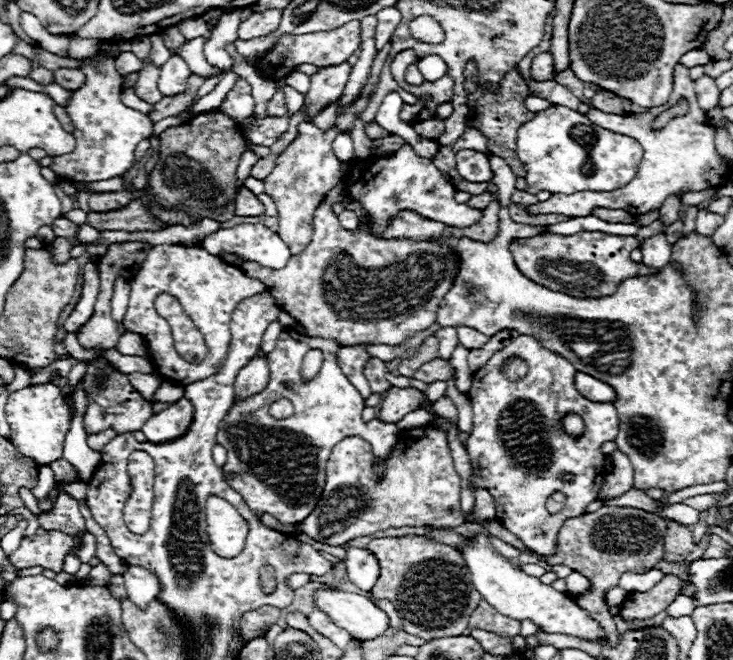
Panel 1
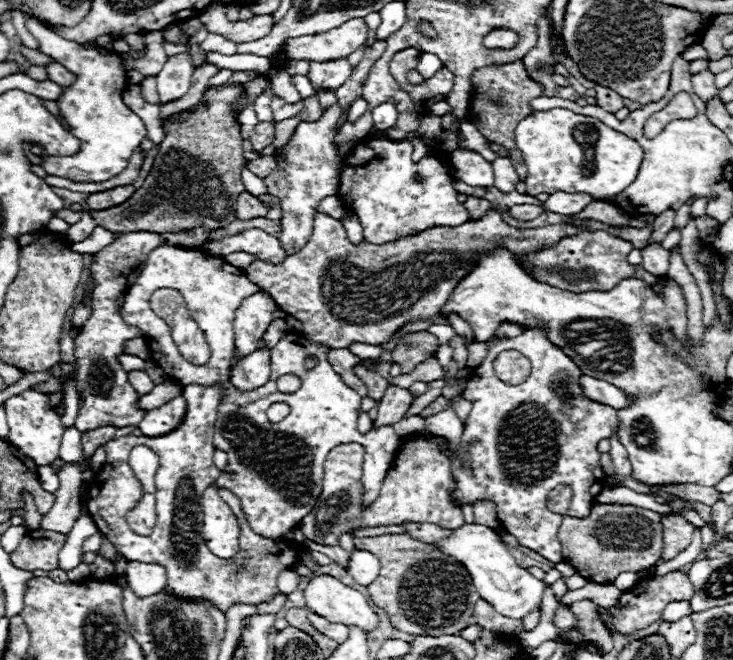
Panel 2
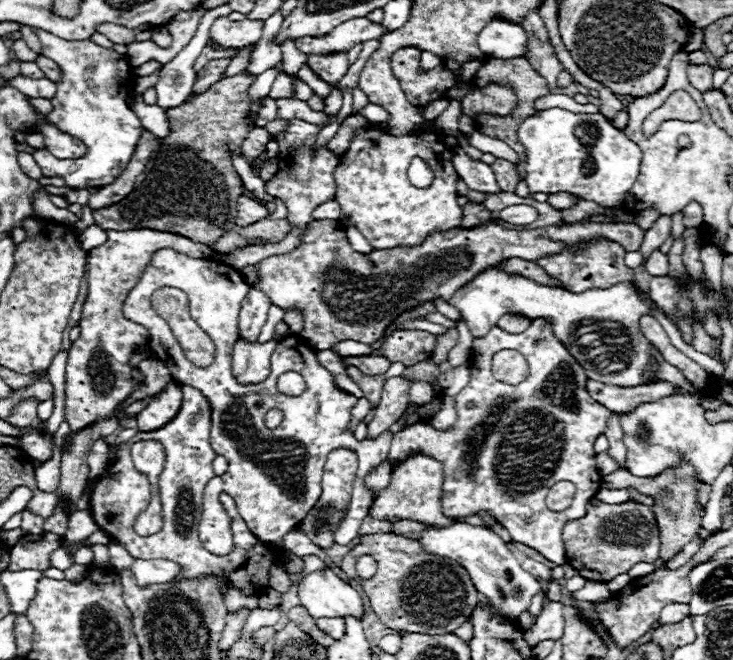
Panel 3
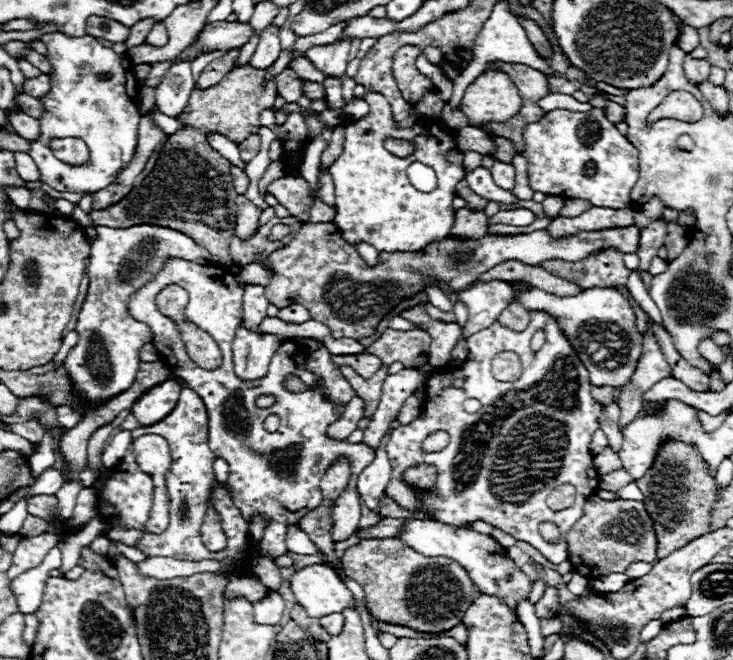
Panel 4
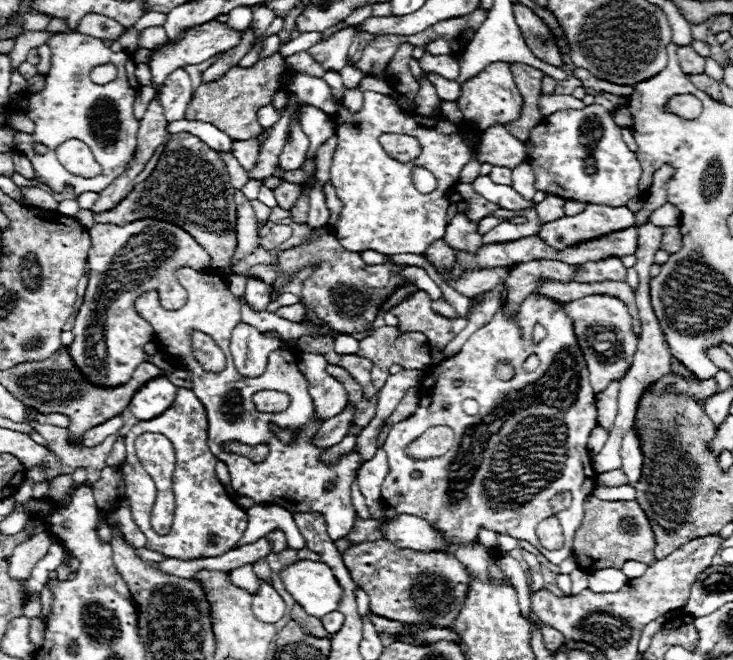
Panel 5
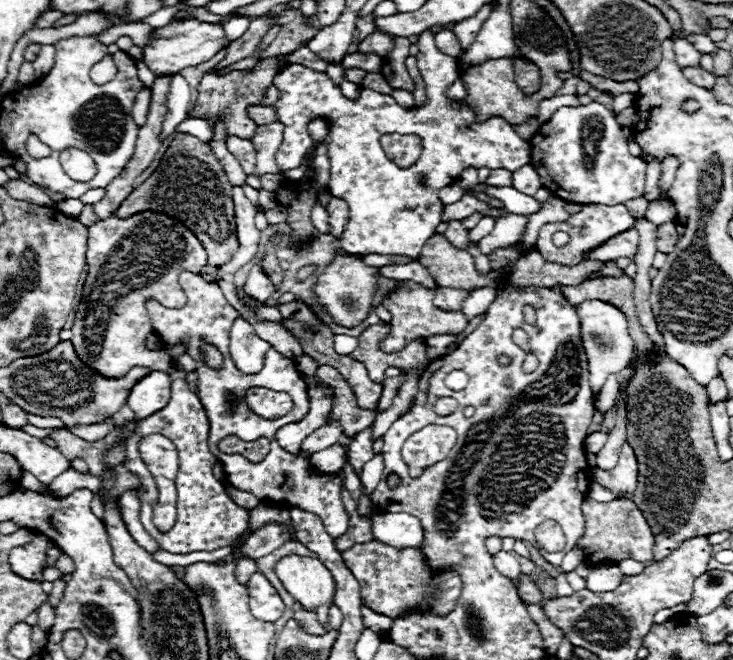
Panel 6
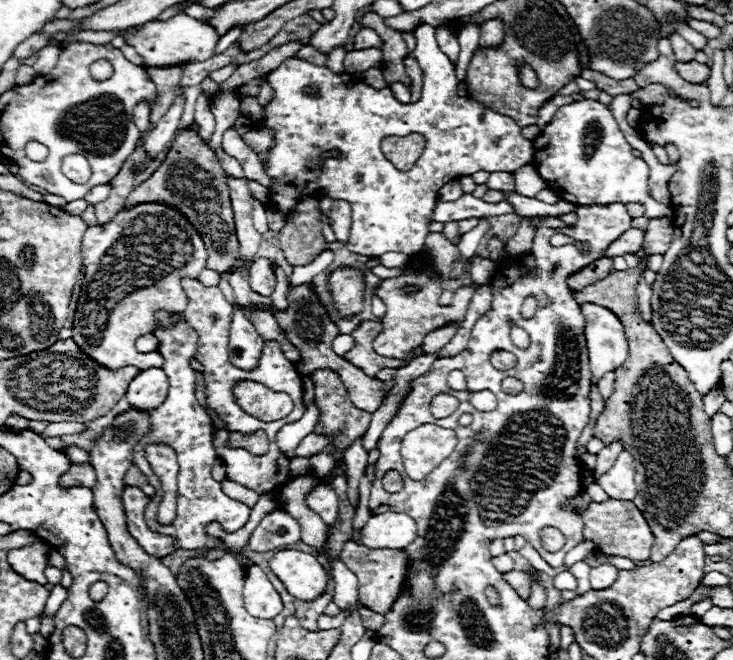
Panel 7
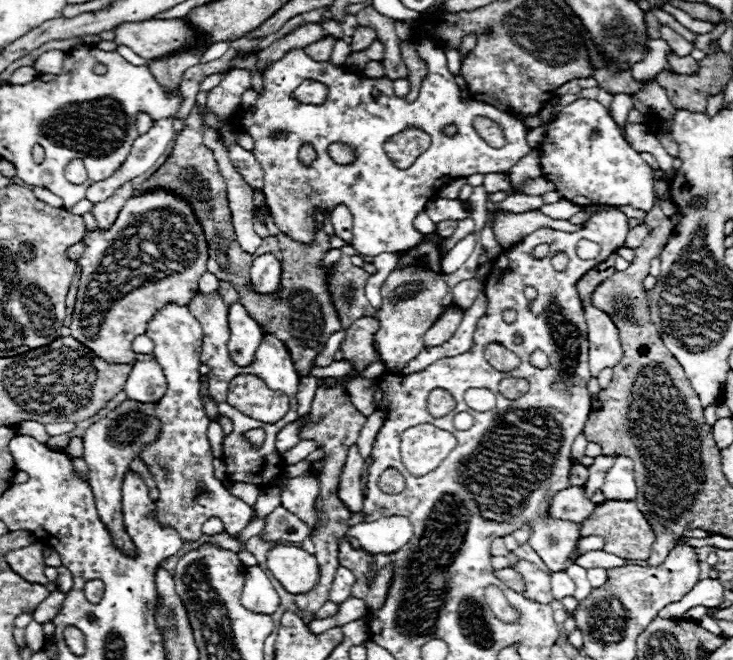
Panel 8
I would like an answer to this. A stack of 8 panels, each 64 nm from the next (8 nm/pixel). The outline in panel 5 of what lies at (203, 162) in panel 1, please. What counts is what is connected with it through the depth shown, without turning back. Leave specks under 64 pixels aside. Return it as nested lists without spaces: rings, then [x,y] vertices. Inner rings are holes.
[[[274,54],[272,58],[260,60],[256,62],[252,68],[240,68],[234,66],[230,68],[222,80],[218,82],[208,82],[208,84],[200,84],[198,90],[194,92],[186,116],[196,116],[196,120],[214,124],[216,128],[220,128],[222,132],[226,132],[230,138],[234,140],[246,140],[246,138],[254,138],[262,132],[262,126],[256,120],[256,112],[262,106],[272,104],[272,96],[274,92],[280,88],[278,84],[278,76],[286,70],[286,62],[282,60],[280,54]],[[174,134],[170,142],[164,146],[164,152],[154,168],[154,172],[140,182],[118,206],[112,210],[106,210],[102,214],[94,214],[96,222],[102,224],[128,224],[142,218],[154,218],[164,220],[170,224],[176,224],[184,228],[190,236],[196,238],[196,242],[208,250],[212,256],[212,268],[224,268],[230,264],[232,254],[236,250],[236,204],[234,204],[234,188],[230,186],[230,178],[226,172],[224,162],[220,160],[216,150],[210,150],[198,136],[192,134]]]

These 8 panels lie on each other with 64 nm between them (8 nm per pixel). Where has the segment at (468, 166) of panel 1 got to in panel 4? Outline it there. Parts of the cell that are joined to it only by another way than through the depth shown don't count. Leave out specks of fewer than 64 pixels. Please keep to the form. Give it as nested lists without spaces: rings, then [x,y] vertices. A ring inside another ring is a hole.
[[[478,166],[478,168],[470,170],[470,172],[465,171],[464,179],[476,194],[484,196],[486,200],[496,200],[496,202],[504,202],[504,204],[510,204],[510,202],[516,200],[516,196],[512,192],[496,186],[496,182],[492,180],[490,170],[486,170],[482,166]]]

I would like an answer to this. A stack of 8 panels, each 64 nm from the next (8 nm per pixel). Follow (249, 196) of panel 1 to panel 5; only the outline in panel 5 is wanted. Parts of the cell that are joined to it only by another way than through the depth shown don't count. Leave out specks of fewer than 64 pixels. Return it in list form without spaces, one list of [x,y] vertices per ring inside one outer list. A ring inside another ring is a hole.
[[[234,194],[238,220],[236,220],[236,236],[238,236],[238,248],[234,254],[234,260],[244,258],[258,246],[258,226],[256,226],[256,214],[252,208],[252,202],[242,194]]]

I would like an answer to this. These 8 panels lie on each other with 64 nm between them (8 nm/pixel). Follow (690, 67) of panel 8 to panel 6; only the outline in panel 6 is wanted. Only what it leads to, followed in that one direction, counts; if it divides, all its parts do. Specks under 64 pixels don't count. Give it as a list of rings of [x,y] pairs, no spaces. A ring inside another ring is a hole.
[[[682,68],[682,72],[684,72],[686,80],[690,80],[696,86],[702,86],[706,90],[714,90],[714,86],[716,86],[716,76],[706,72],[704,68]]]

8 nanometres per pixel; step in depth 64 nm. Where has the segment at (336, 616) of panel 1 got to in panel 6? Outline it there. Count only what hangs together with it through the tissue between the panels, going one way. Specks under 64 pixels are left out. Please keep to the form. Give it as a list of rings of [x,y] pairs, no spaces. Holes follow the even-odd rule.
[[[292,554],[276,564],[276,574],[294,600],[298,600],[306,610],[314,610],[322,624],[328,622],[336,584],[330,570],[320,560]]]

